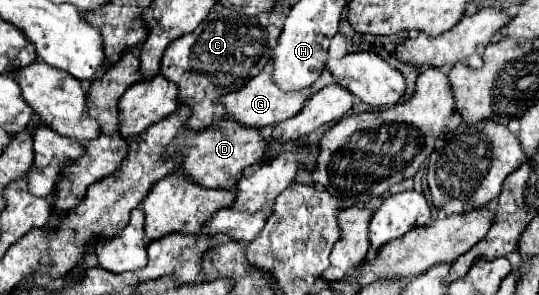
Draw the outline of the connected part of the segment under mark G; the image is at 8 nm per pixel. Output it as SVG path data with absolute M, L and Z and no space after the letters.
M264 69L260 75L250 79L248 85L244 85L240 91L224 95L224 103L228 103L228 113L238 123L246 127L266 127L266 125L282 123L294 117L296 113L300 113L304 103L312 97L312 93L314 93L314 87L306 87L300 91L284 91L274 83L270 69Z

